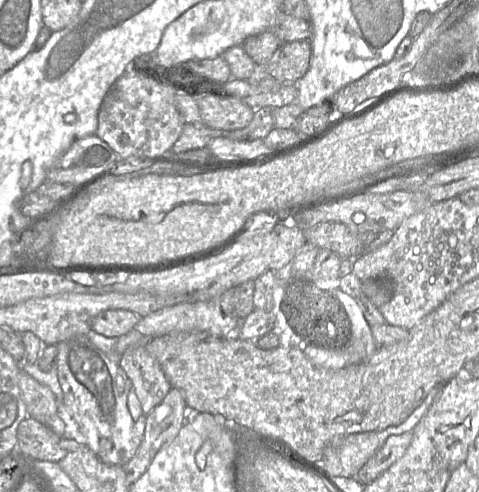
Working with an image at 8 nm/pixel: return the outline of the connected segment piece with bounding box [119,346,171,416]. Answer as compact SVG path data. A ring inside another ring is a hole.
M145 346L129 347L120 357L119 366L131 380L135 394L141 404L142 412L147 416L171 389L171 384L166 378L158 361L151 356Z

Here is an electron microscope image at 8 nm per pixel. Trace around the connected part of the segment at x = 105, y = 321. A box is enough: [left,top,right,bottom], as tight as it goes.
[91,310,139,337]

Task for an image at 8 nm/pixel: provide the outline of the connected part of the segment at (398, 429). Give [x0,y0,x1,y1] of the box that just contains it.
[338,388,441,476]

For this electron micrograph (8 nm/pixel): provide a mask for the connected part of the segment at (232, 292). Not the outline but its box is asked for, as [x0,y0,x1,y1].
[218,281,255,320]

